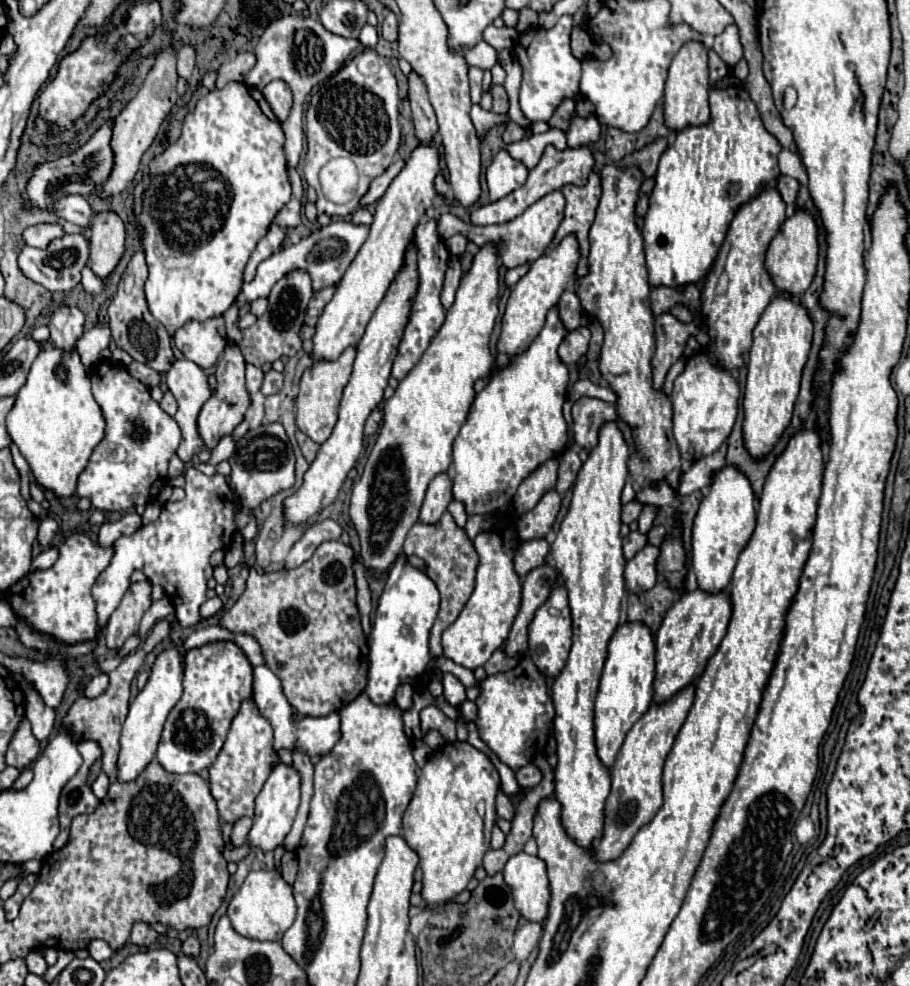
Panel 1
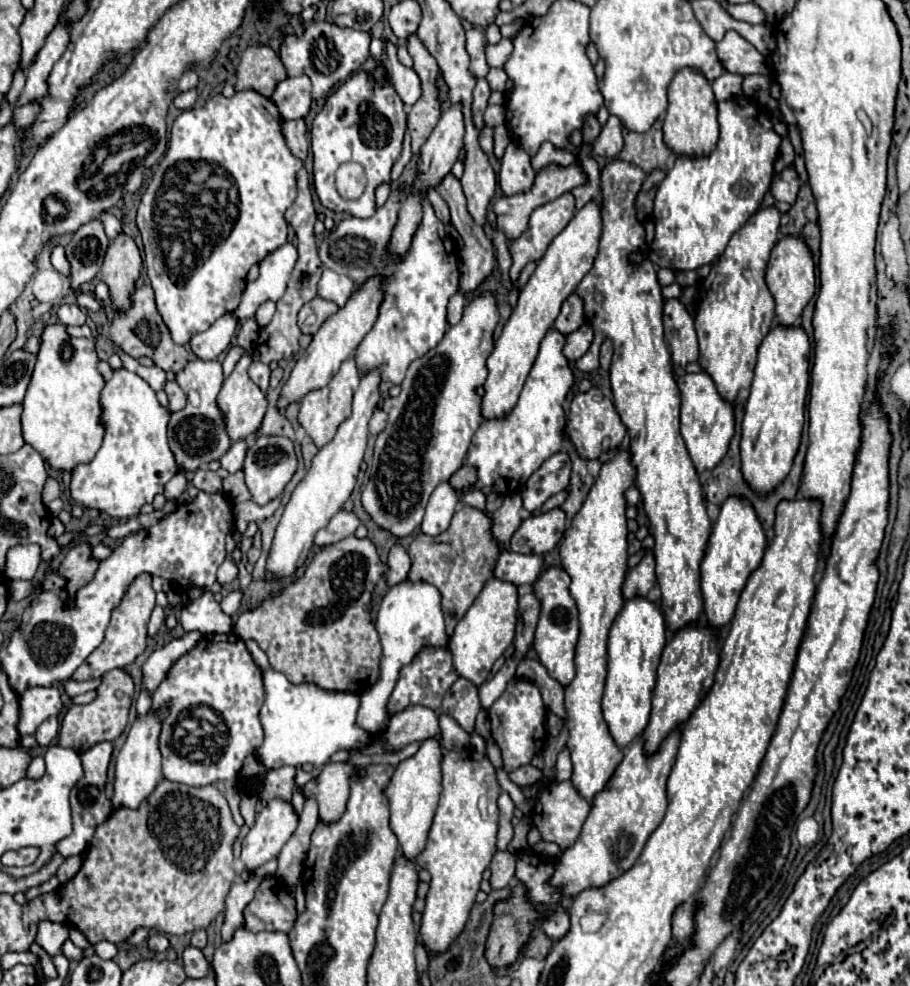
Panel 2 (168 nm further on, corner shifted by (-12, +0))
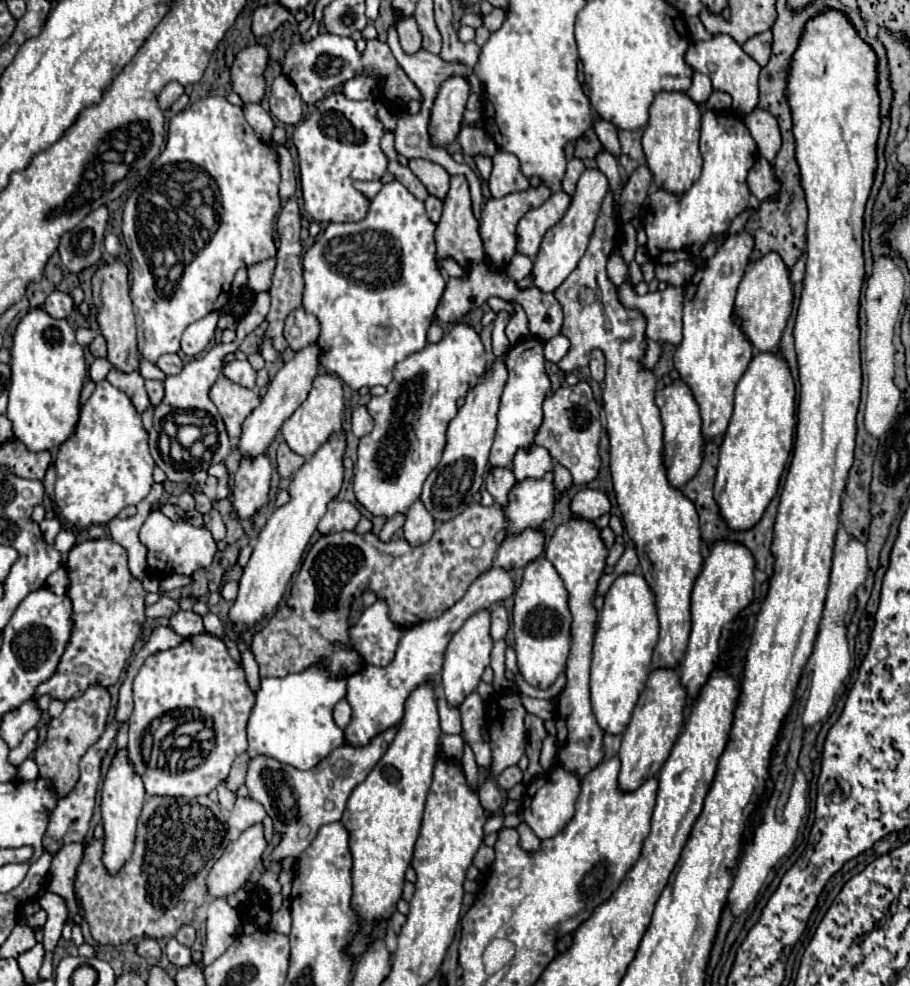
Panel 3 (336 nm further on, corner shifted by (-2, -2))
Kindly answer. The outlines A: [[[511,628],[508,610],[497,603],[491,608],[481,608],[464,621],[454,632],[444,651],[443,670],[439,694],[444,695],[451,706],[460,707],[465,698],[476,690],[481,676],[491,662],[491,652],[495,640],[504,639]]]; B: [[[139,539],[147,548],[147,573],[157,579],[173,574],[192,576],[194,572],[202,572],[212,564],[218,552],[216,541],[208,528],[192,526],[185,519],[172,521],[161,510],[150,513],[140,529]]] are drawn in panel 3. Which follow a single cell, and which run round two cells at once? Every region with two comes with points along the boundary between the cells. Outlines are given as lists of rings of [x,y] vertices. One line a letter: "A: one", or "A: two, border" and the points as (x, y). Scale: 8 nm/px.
A: two, border (490, 608), (489, 635), (494, 640)
B: one

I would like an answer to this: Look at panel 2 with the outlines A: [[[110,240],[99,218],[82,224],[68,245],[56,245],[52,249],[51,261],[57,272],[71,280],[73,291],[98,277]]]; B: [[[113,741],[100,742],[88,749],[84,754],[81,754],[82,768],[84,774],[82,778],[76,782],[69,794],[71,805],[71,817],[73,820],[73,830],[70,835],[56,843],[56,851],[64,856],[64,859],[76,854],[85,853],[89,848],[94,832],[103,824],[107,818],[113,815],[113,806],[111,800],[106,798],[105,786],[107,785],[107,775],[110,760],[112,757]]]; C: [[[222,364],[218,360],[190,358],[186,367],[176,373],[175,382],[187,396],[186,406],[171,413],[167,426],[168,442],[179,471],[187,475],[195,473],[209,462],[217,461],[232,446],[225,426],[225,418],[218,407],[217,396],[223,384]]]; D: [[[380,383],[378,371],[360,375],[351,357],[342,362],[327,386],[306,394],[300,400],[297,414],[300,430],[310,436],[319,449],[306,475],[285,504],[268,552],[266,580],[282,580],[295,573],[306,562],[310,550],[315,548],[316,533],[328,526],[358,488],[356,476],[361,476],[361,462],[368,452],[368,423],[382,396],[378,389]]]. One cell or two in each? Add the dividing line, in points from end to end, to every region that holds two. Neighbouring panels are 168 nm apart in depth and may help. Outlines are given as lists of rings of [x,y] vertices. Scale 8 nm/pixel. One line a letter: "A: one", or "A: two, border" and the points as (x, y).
A: two, border (65, 247), (64, 254), (70, 267), (70, 277)
B: one
C: one
D: two, border (361, 375), (357, 387), (352, 394), (350, 414), (337, 426), (333, 436), (319, 449)

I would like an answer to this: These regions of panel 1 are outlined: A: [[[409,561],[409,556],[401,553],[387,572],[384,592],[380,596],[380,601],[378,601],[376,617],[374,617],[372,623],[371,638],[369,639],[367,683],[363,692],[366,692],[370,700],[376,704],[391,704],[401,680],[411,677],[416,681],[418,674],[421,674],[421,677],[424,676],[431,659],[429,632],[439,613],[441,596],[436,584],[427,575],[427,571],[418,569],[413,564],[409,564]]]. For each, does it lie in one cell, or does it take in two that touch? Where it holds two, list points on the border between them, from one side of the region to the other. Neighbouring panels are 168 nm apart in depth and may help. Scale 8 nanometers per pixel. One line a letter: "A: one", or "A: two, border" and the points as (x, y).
A: one

